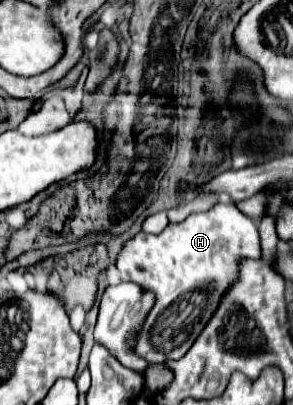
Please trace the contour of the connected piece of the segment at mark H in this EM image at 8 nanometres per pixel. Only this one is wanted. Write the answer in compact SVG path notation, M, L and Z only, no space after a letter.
M215 203L209 211L191 213L181 223L169 223L159 235L137 233L131 237L121 247L115 267L121 281L133 281L155 295L155 305L135 339L135 355L147 363L183 357L215 311L215 303L227 289L227 279L235 275L233 267L241 257L259 259L261 245L255 223L235 203Z

